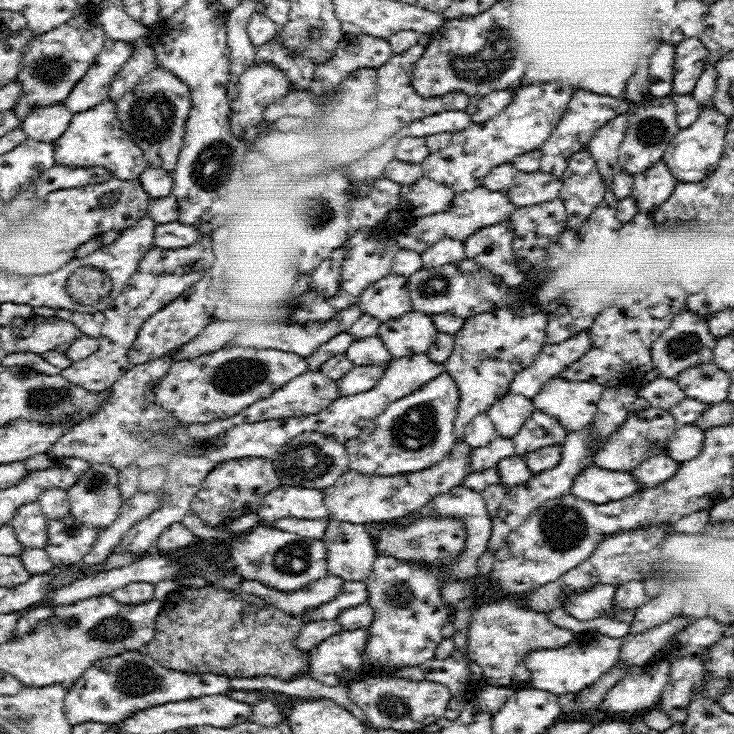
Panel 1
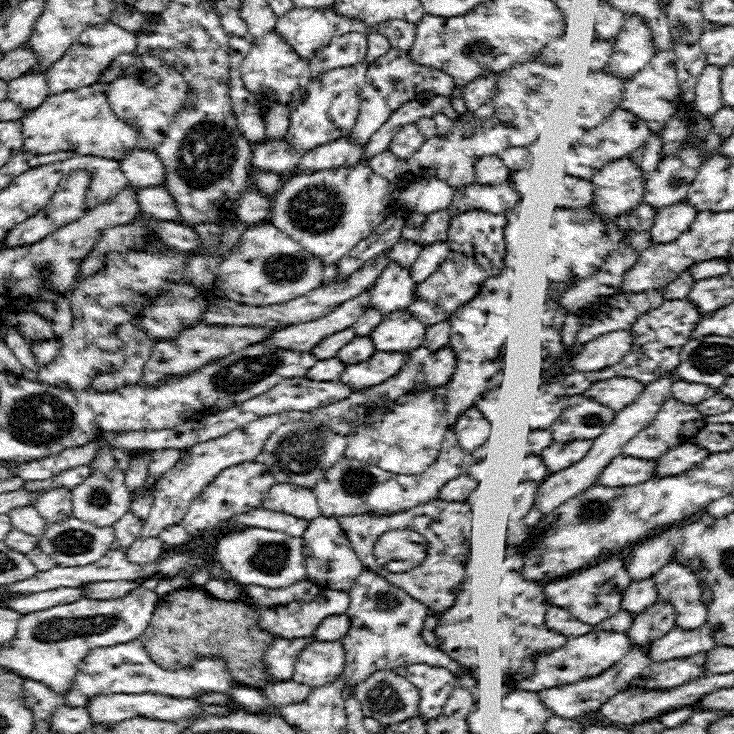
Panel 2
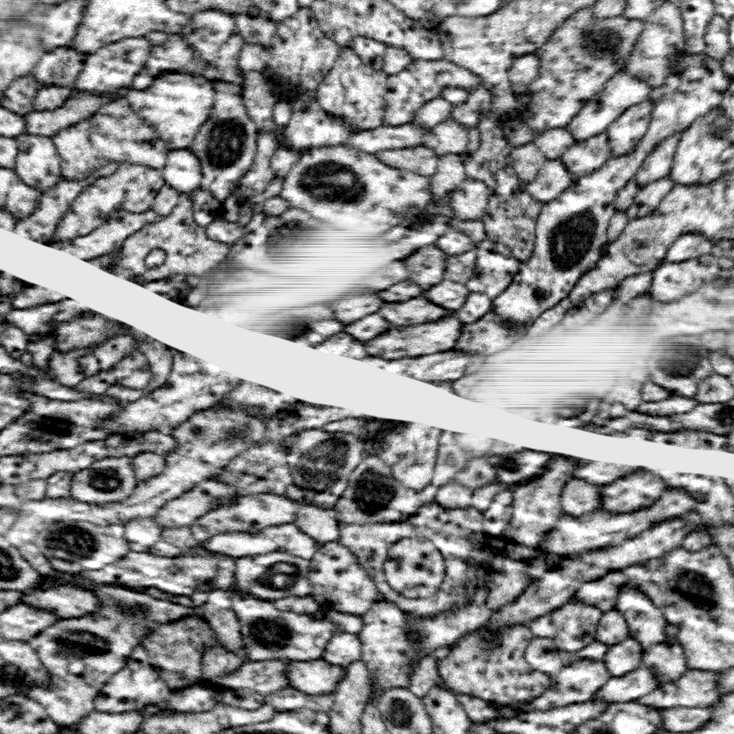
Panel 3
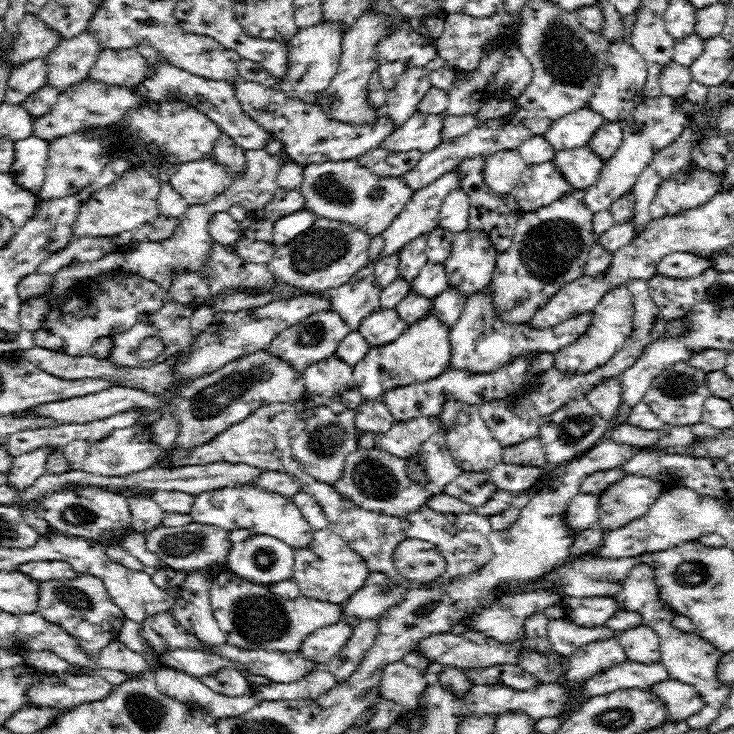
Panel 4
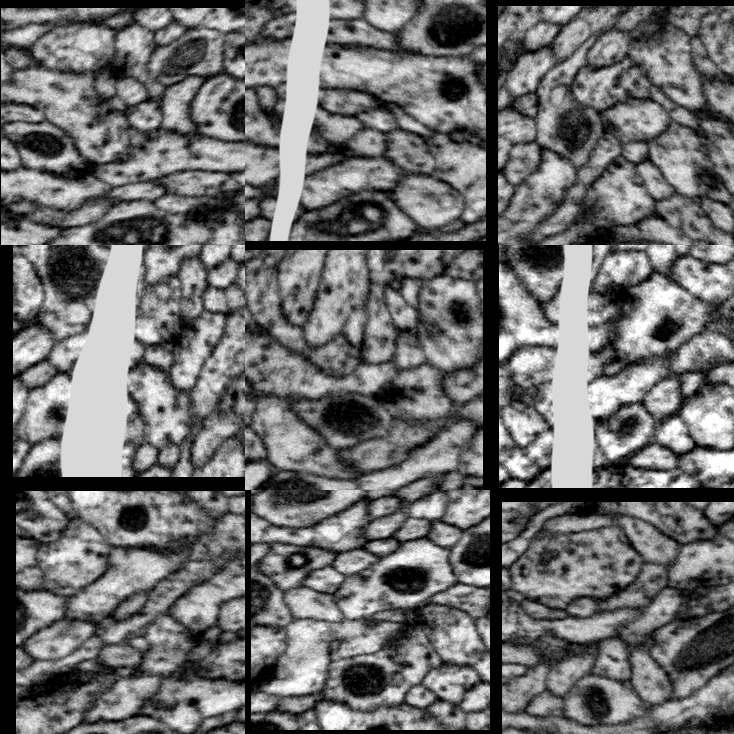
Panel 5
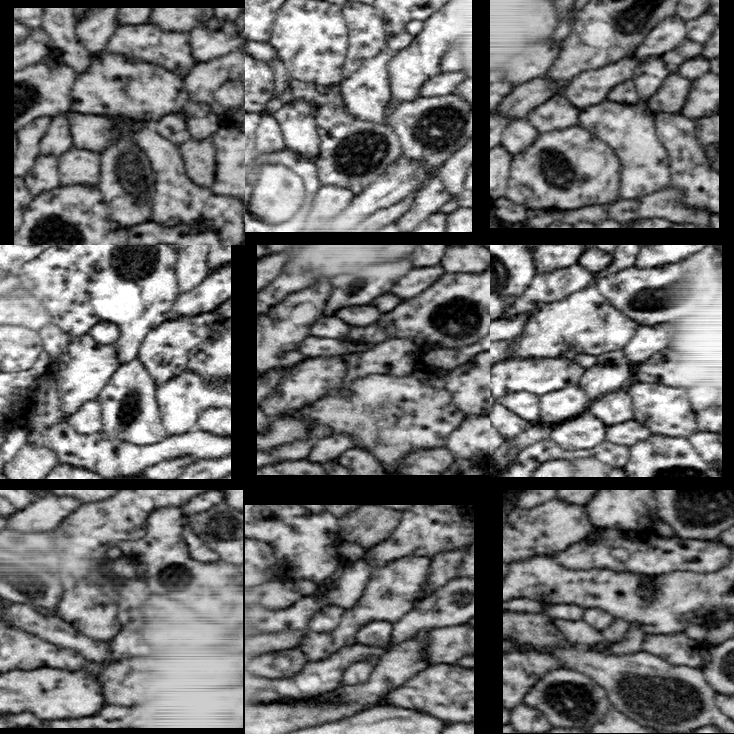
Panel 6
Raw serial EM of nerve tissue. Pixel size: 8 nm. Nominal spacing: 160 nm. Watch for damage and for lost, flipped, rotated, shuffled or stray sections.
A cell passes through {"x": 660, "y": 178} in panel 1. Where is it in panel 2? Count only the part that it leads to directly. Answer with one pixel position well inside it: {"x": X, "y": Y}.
{"x": 672, "y": 222}

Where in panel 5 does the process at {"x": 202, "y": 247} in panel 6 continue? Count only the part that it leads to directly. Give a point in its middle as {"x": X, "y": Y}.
{"x": 654, "y": 578}

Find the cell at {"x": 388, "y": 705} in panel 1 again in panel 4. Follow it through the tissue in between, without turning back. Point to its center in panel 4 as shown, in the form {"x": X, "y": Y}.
{"x": 403, "y": 683}

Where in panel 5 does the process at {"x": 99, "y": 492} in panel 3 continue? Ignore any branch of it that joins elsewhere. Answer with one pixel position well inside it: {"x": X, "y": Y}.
{"x": 598, "y": 700}

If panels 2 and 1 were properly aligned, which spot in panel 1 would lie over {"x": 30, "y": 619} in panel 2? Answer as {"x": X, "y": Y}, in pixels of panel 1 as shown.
{"x": 36, "y": 627}

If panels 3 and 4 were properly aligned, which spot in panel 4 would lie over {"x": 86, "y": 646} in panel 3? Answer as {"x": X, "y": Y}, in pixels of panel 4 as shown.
{"x": 90, "y": 612}

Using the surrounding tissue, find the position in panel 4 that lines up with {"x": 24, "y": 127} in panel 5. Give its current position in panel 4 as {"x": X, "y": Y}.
{"x": 44, "y": 576}

